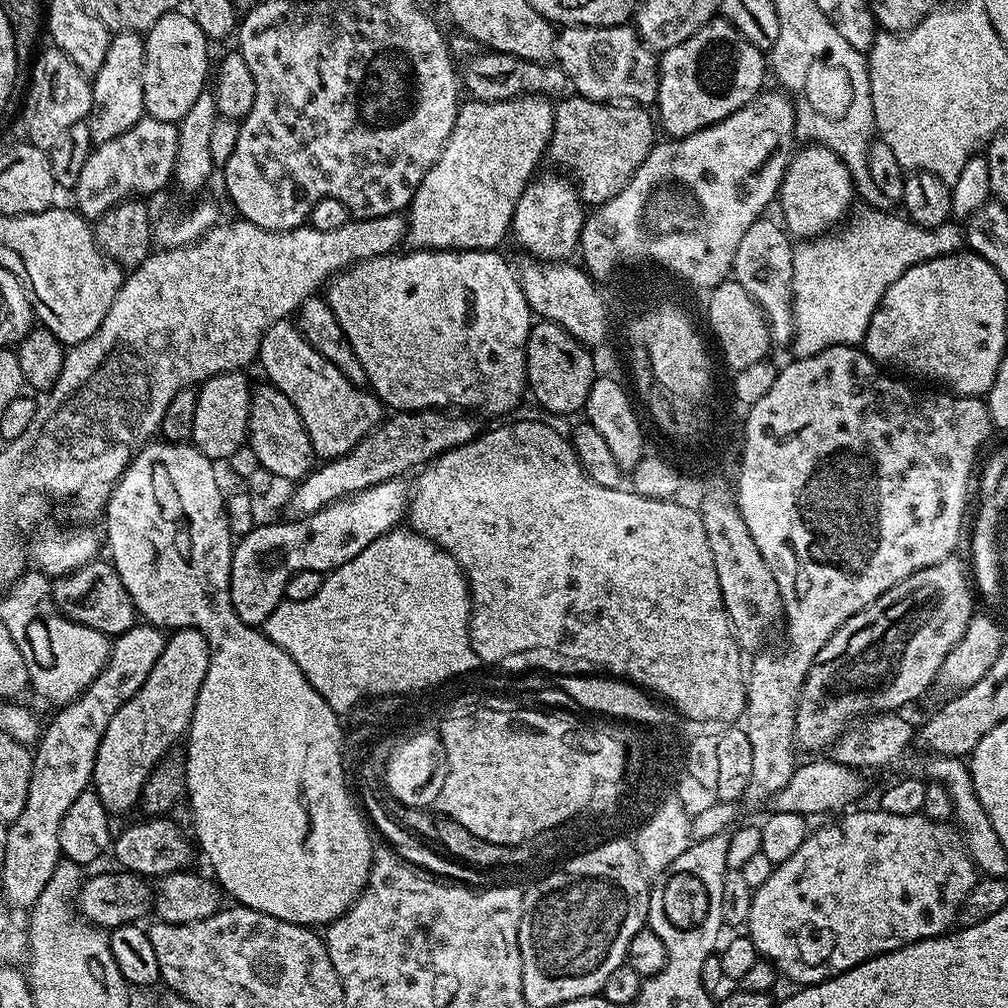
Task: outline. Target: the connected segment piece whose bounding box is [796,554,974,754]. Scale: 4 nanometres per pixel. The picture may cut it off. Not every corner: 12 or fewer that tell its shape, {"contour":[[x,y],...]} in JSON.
{"contour":[[956,554],[905,577],[818,650],[796,742],[937,683],[972,621]]}

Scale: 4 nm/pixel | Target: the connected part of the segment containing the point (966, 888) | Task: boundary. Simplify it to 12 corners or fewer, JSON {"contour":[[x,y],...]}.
{"contour":[[852,812],[752,894],[757,953],[820,984],[956,924],[951,823]]}

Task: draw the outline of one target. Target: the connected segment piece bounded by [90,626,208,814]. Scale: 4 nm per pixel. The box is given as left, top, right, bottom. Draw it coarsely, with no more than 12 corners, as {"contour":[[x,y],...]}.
{"contour":[[193,628],[102,734],[90,788],[109,813],[148,776],[192,725],[208,669]]}

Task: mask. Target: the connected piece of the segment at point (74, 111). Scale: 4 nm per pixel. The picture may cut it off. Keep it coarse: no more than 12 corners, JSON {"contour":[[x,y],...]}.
{"contour":[[61,48],[35,57],[27,143],[51,150],[88,119],[92,80]]}

